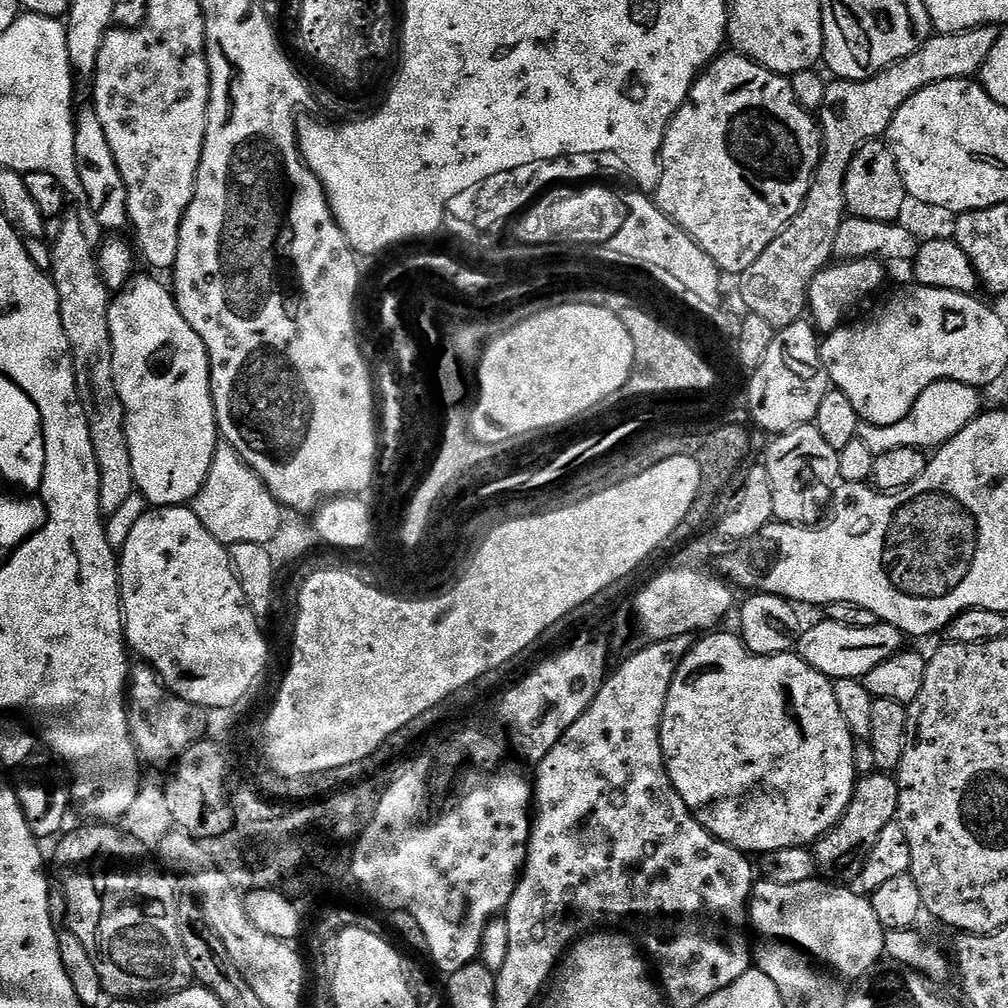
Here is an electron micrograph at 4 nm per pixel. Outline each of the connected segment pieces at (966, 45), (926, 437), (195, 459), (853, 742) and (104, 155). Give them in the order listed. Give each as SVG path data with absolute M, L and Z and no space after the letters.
M983 24L980 28L969 28L967 32L956 32L945 36L933 34L922 47L914 50L914 54L902 58L897 64L891 64L885 72L878 73L874 78L869 80L833 79L826 83L826 98L822 98L822 106L818 113L818 123L822 133L822 159L812 179L812 186L808 191L806 202L800 213L788 223L784 233L778 238L774 238L774 242L770 242L770 246L766 246L766 250L762 250L762 258L758 258L758 262L754 262L754 266L750 266L750 270L746 270L738 278L740 300L748 307L747 311L751 315L770 322L770 326L777 330L802 319L808 306L808 291L814 278L823 268L829 267L830 261L833 259L834 238L838 238L838 226L842 226L848 212L846 174L850 162L856 157L858 150L869 144L871 140L880 140L887 133L894 114L898 114L900 107L911 96L921 92L923 88L951 80L967 80L975 77L990 58L991 51L994 50L1000 34L1001 29L990 24Z
M939 380L931 384L927 390L914 402L912 412L906 414L902 422L894 422L889 428L879 428L877 424L861 423L858 439L866 442L874 454L899 448L919 448L935 450L956 435L968 425L971 420L981 415L981 393L968 384L959 384L953 380Z
M139 276L108 305L114 382L124 407L136 492L156 508L188 506L207 481L218 443L208 351L182 318L173 289Z
M716 630L691 645L687 656L679 661L672 676L670 694L660 727L660 745L666 762L672 788L678 790L682 802L692 811L697 820L717 840L729 844L745 854L763 854L783 848L802 848L815 845L846 814L856 793L856 749L858 741L853 736L842 710L838 710L838 698L834 698L834 683L818 670L814 670L799 654L783 652L777 656L759 656L744 647L743 640L735 631Z
M88 106L84 113L76 116L76 169L80 175L79 187L88 195L88 204L92 207L94 220L104 230L110 228L128 228L128 191L126 182L114 162L110 142L106 142L106 130L96 117L95 107Z

